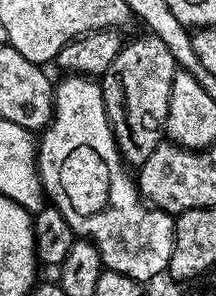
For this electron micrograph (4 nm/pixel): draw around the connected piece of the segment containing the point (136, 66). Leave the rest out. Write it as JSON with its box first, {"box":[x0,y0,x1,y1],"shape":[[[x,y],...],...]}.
{"box":[98,35,178,166],"shape":[[[143,35],[129,44],[127,41],[121,47],[118,58],[114,58],[110,70],[106,70],[106,74],[98,80],[120,157],[128,166],[144,164],[165,139],[164,123],[170,106],[170,86],[174,86],[178,71],[174,54],[170,54],[162,38]]]}

